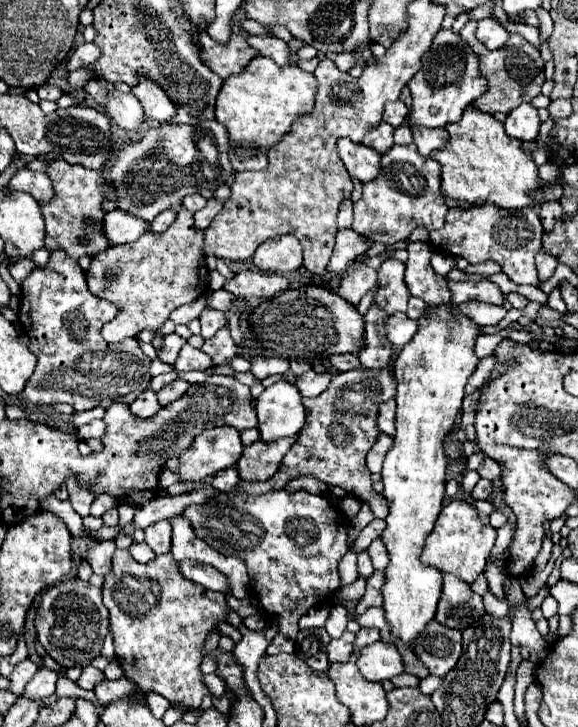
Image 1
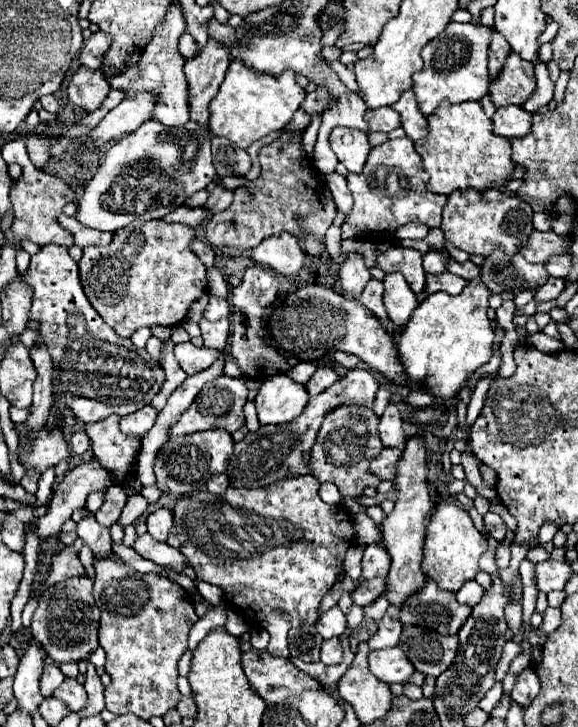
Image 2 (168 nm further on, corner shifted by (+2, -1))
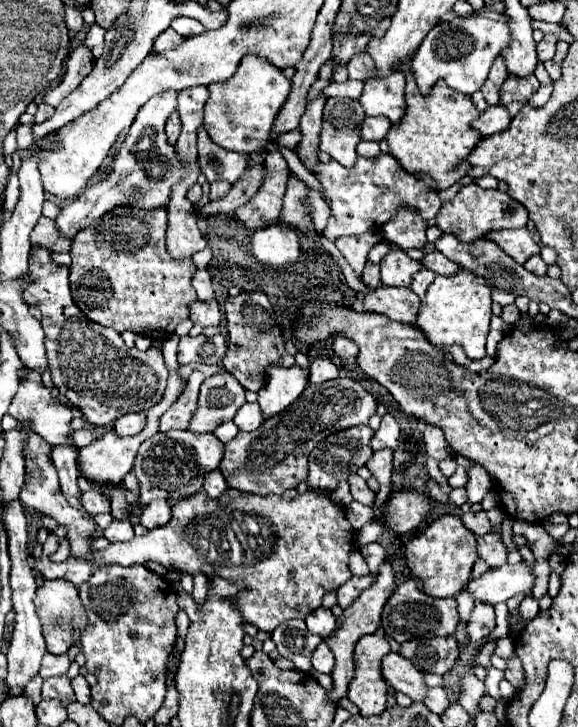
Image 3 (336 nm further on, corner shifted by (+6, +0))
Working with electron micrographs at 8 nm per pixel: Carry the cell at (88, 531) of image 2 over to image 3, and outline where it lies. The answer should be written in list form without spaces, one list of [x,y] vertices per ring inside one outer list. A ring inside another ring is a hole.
[[[56,446],[52,450],[52,462],[58,470],[58,476],[60,476],[60,488],[62,488],[62,494],[66,496],[66,500],[70,502],[70,506],[74,506],[76,510],[80,510],[86,518],[94,518],[92,514],[88,514],[84,510],[84,506],[80,504],[80,488],[78,488],[78,468],[76,468],[76,446]]]

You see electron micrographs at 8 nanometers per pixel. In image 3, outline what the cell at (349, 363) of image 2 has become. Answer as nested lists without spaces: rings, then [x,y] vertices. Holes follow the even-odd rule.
[[[334,338],[334,354],[344,362],[344,364],[354,364],[358,358],[358,346],[352,340],[346,338]]]

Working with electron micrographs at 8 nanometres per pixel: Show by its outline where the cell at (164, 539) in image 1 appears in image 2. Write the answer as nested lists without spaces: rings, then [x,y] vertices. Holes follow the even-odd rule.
[[[156,509],[148,515],[146,519],[148,525],[148,533],[156,539],[156,541],[166,541],[170,529],[172,529],[172,511],[168,509]]]

